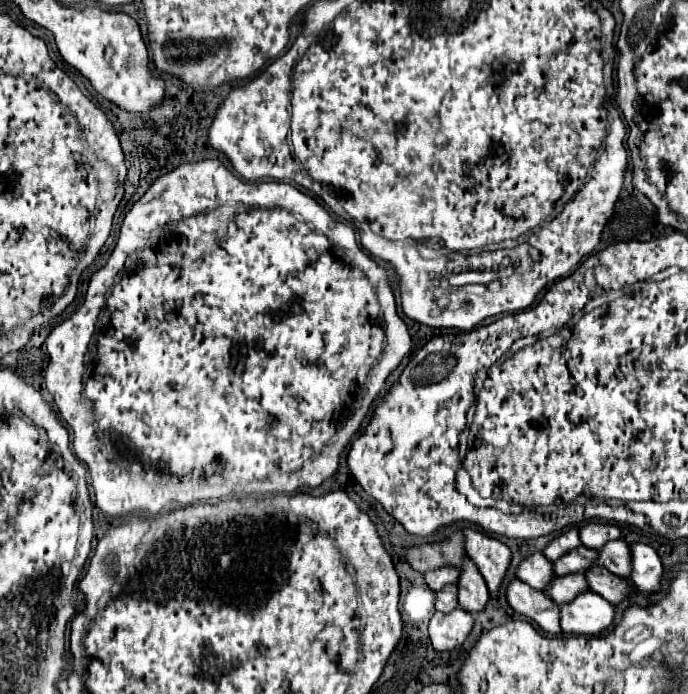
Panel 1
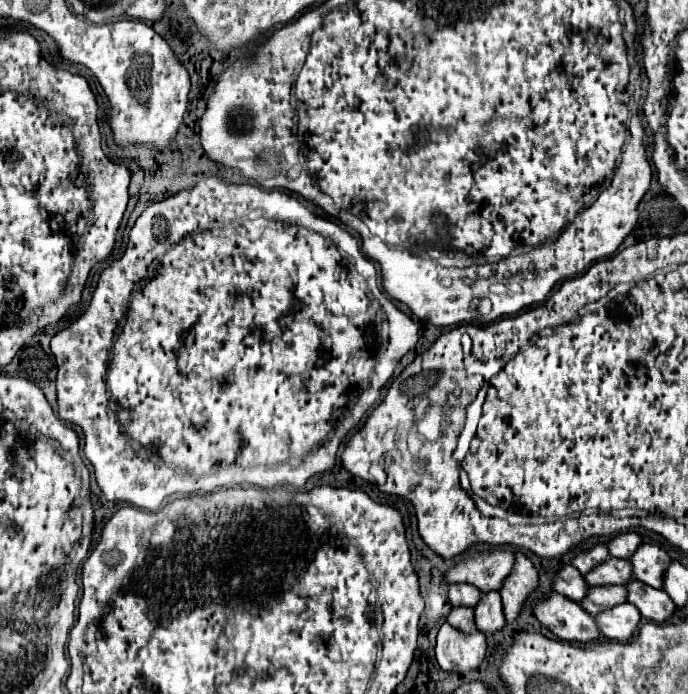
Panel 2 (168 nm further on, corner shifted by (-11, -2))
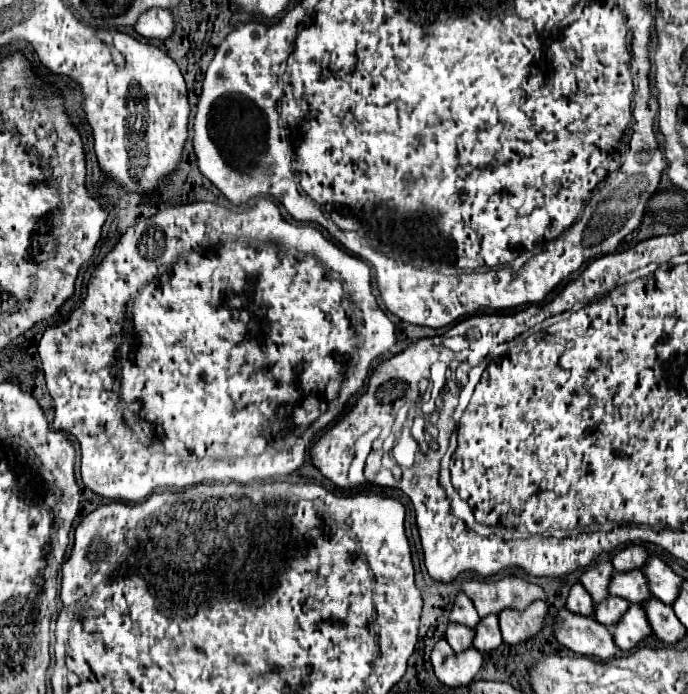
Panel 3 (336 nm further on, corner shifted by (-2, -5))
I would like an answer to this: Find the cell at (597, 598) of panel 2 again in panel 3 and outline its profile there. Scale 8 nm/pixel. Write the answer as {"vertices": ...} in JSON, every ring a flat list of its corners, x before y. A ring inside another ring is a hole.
{"vertices":[[608,596,604,602,596,604,596,610,594,610,594,620,598,620,600,624,604,626,616,626,618,618,622,618,622,614,630,608,630,602,626,602,624,598,614,598,614,596]]}

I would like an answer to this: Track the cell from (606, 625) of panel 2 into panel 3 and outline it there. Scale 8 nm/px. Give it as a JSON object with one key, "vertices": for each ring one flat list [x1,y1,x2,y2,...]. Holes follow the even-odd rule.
{"vertices":[[632,604,628,612,624,614,624,618,612,628,612,634,614,634,614,642,624,652,634,650,638,644,648,640,652,636,652,628,650,628,644,608]]}

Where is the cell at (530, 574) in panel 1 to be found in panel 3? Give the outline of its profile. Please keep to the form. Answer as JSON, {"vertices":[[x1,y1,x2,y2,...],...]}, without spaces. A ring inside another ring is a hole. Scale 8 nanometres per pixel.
{"vertices":[[574,584,570,588,570,596,568,596,568,610,574,614,582,614,582,616,592,616,594,612,594,602,590,598,590,594,584,590,582,584]]}

